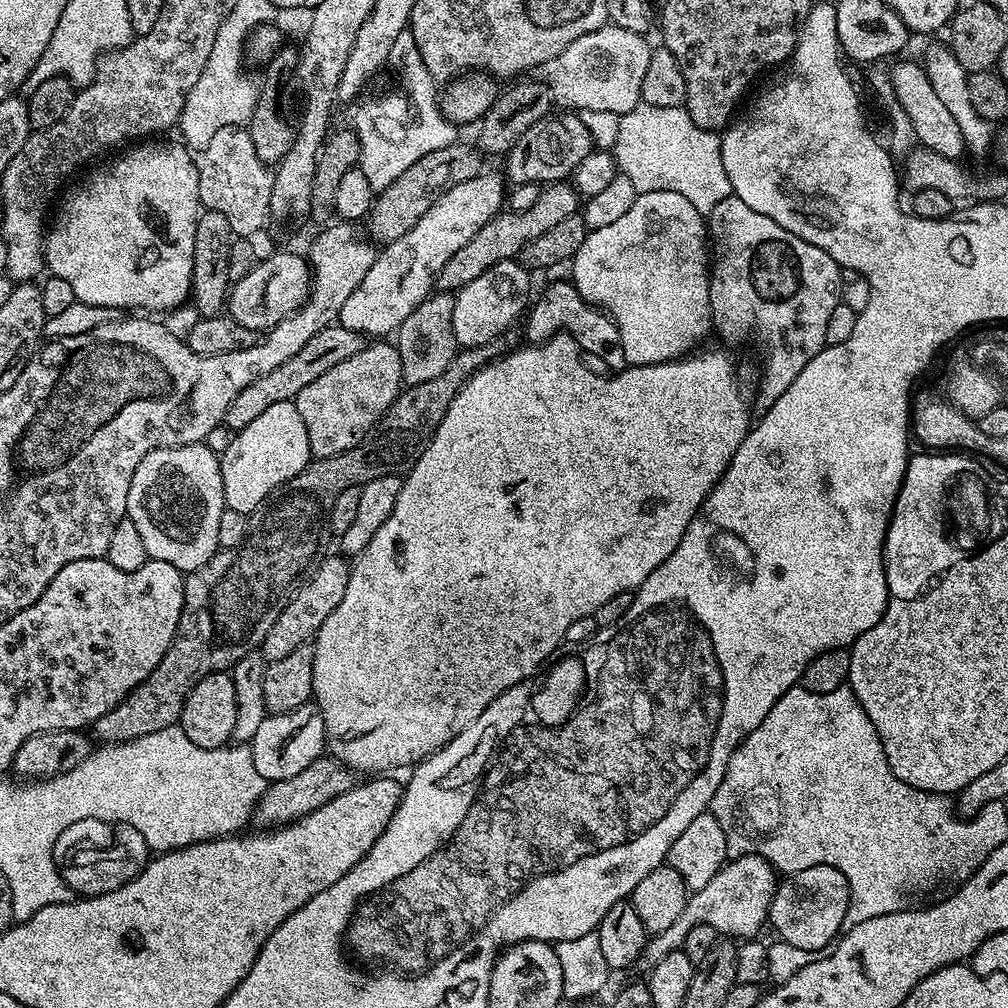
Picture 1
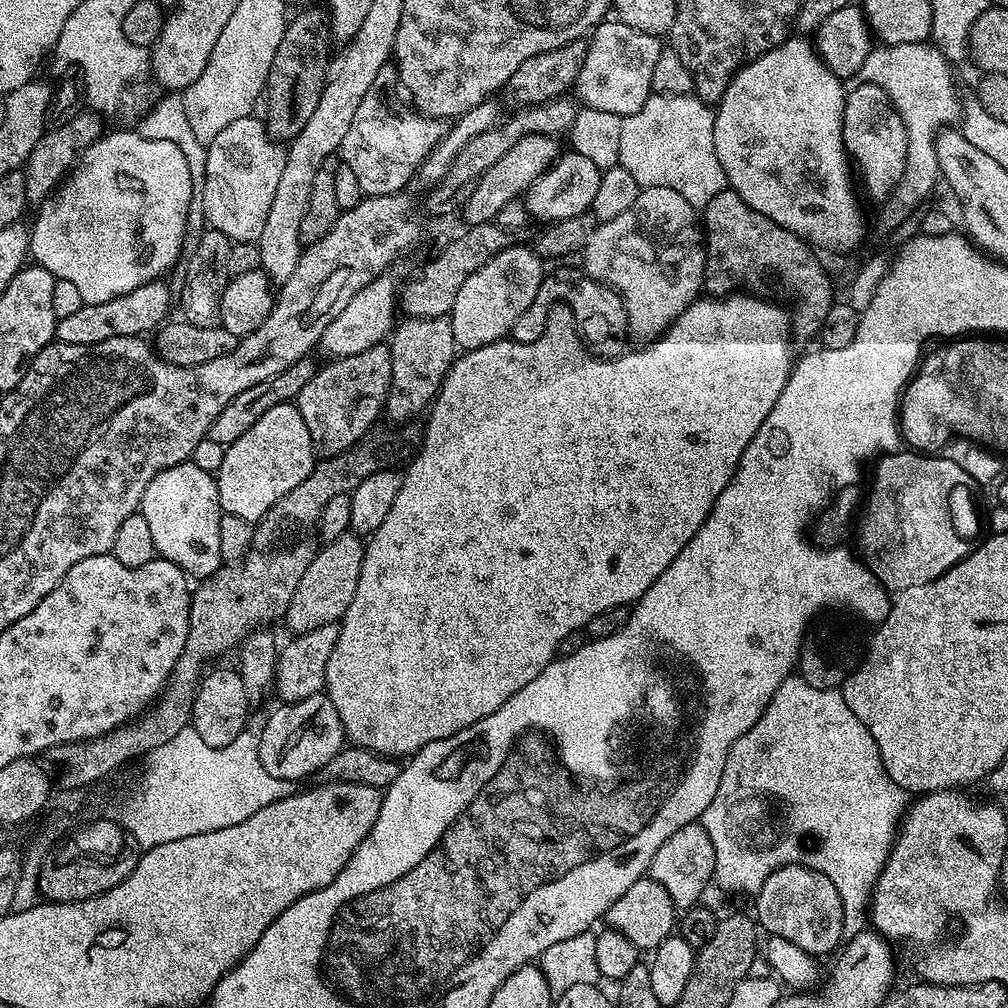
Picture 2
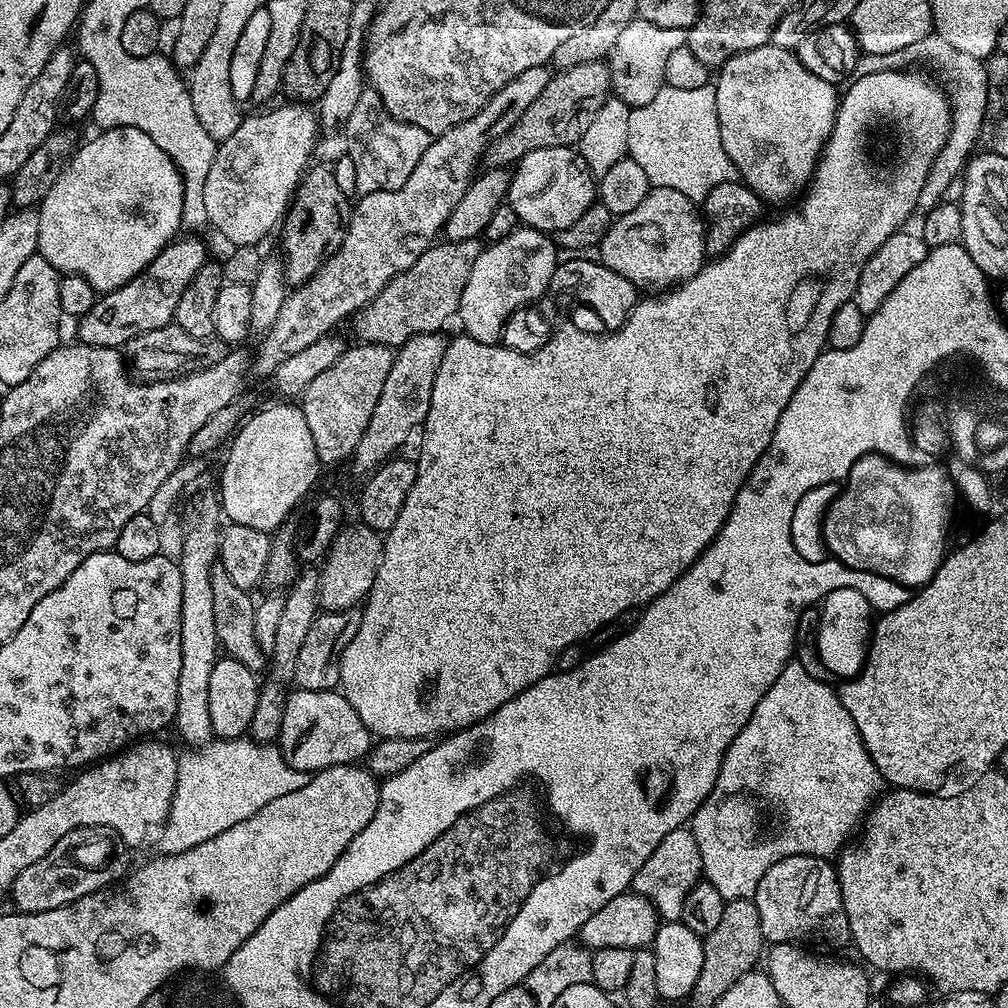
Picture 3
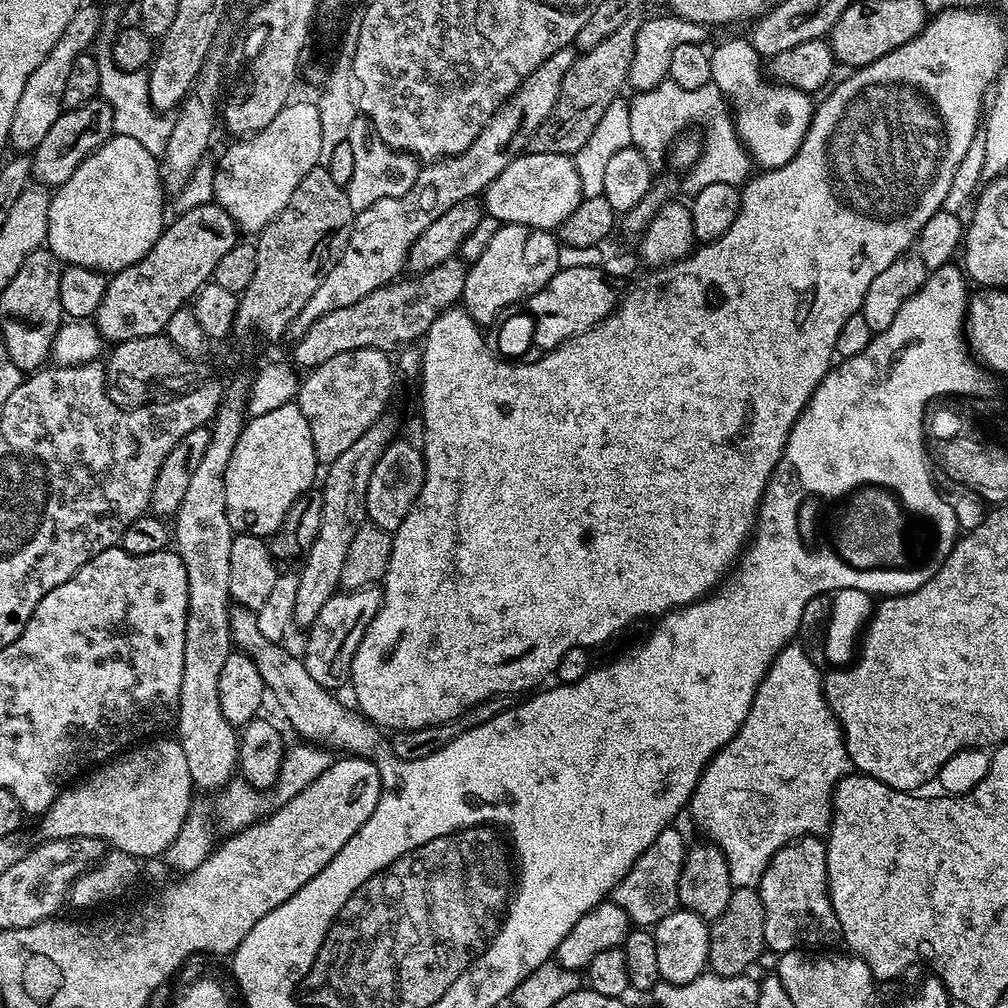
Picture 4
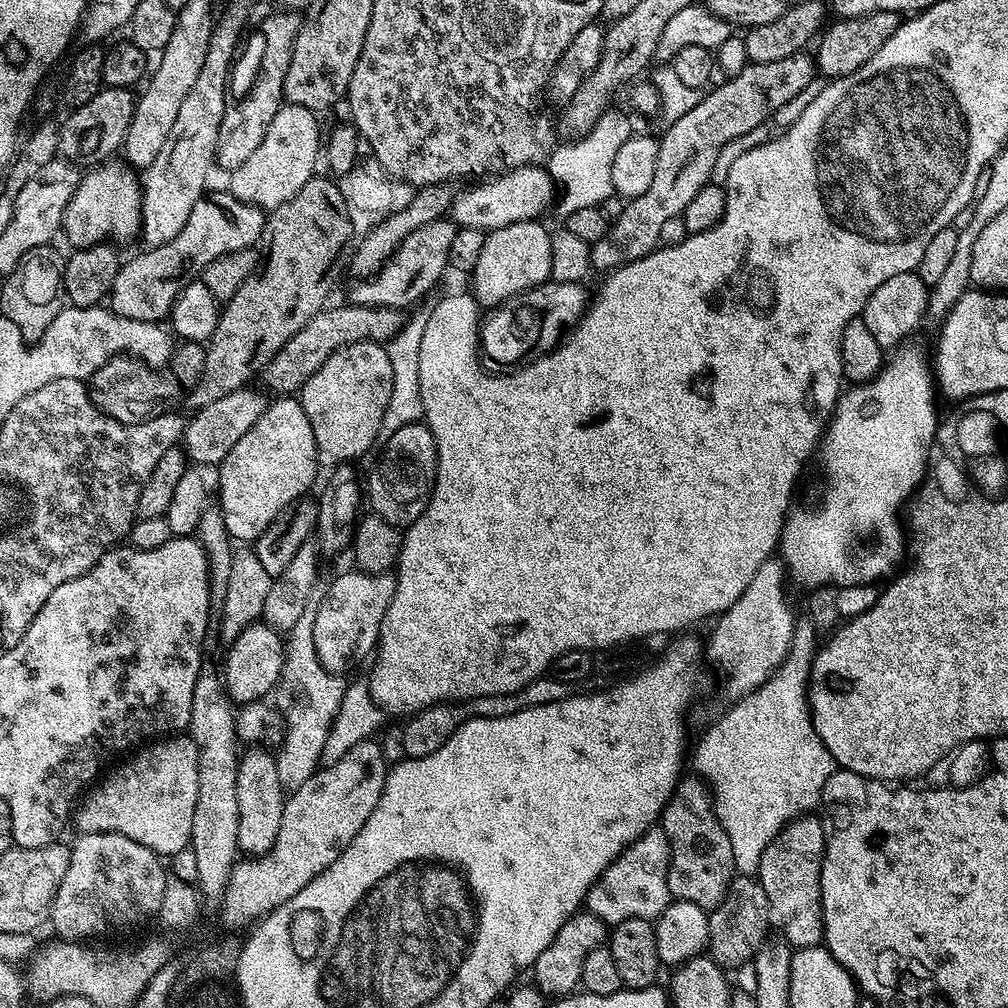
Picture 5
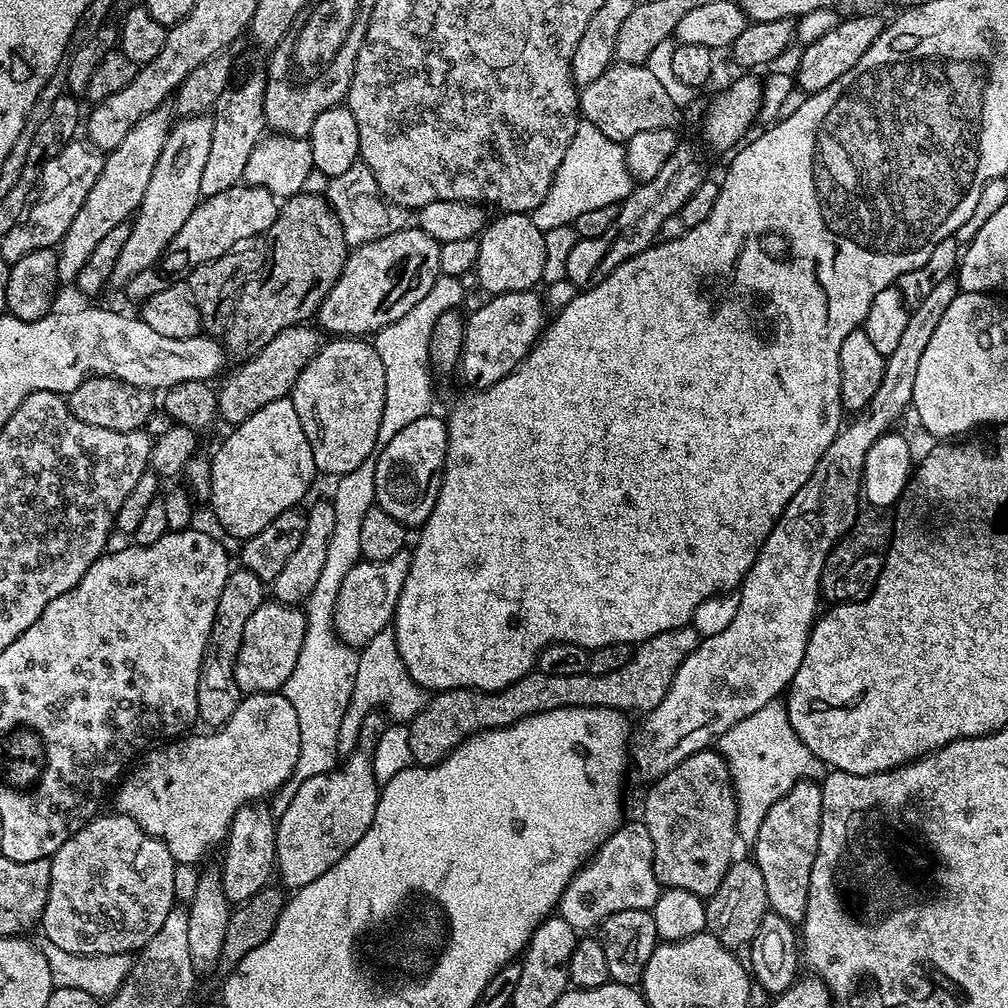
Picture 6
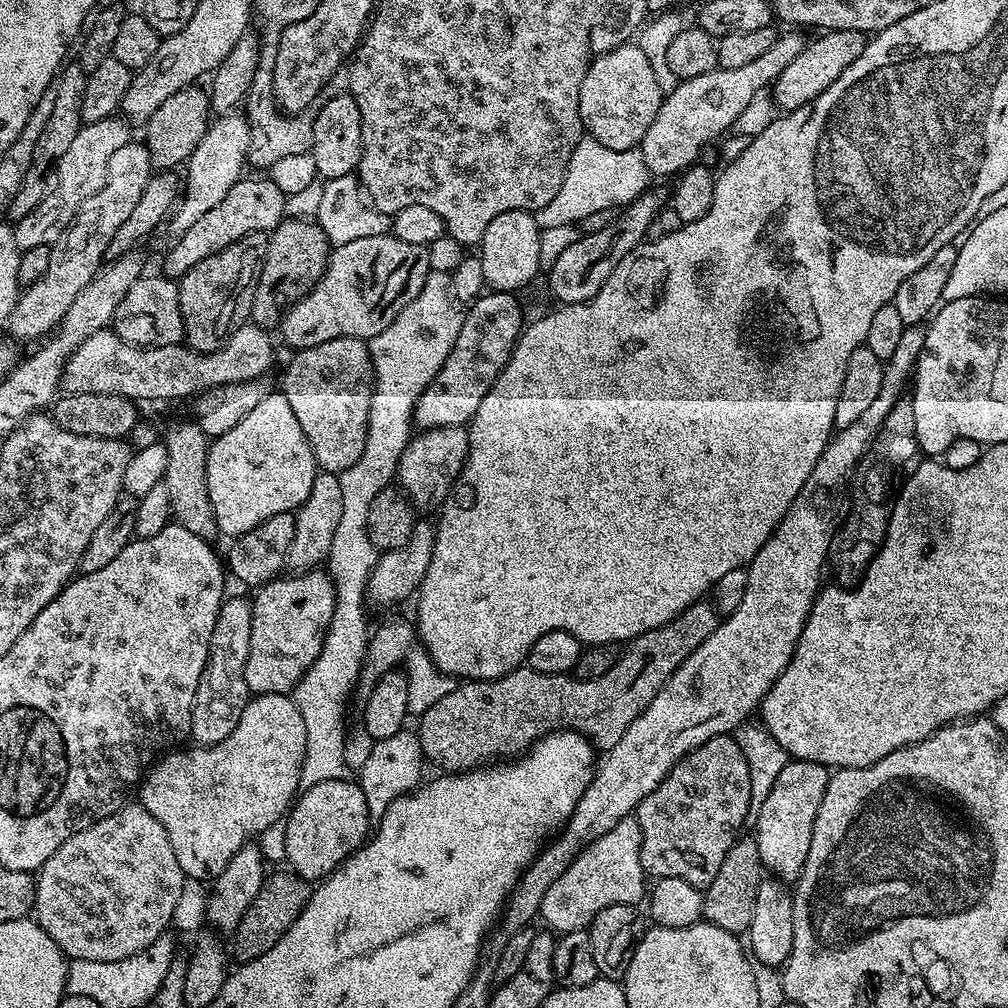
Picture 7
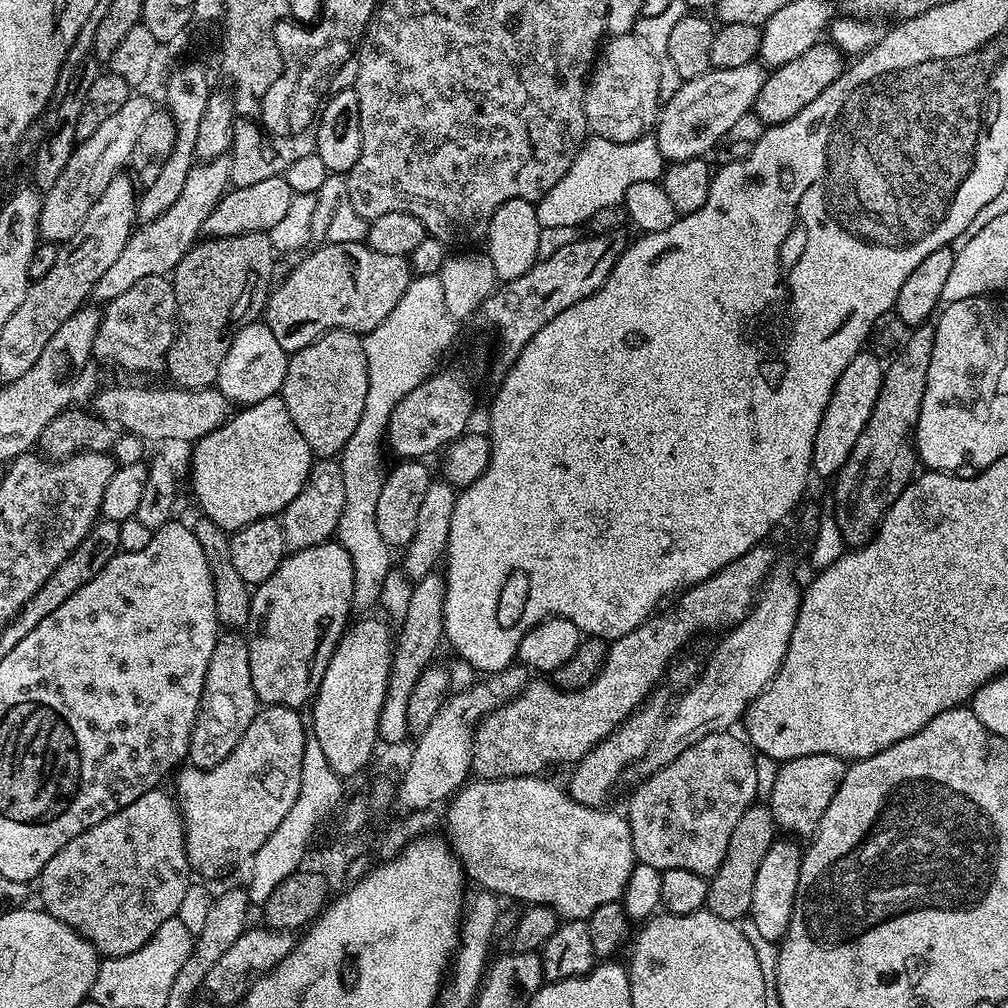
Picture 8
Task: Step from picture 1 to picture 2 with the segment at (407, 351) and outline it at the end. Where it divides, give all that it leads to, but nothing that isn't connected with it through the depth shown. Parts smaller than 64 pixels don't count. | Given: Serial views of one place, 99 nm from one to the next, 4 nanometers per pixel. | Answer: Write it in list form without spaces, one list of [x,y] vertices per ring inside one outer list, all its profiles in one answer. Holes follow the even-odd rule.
[[[409,316],[395,325],[390,336],[392,373],[390,390],[384,403],[384,412],[392,420],[412,422],[420,411],[427,409],[436,399],[436,393],[444,385],[446,374],[456,361],[458,349],[454,342],[454,330],[448,316],[422,318]]]

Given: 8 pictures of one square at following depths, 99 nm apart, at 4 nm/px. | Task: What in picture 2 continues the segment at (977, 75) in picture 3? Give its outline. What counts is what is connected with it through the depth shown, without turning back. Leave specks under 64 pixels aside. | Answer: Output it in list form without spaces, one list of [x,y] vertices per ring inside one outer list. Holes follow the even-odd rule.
[[[896,43],[875,45],[865,62],[856,71],[856,84],[880,86],[892,100],[907,130],[906,170],[900,184],[888,197],[880,216],[870,228],[870,238],[876,242],[888,239],[915,212],[940,178],[937,139],[944,127],[957,123],[963,113],[963,101],[958,96],[948,61],[931,43]]]

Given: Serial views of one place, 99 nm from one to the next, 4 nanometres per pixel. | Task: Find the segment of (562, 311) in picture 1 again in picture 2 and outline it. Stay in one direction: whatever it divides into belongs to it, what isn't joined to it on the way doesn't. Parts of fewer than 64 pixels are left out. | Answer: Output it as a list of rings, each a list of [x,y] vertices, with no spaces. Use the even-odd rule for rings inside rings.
[[[556,266],[556,268],[545,275],[542,286],[538,286],[538,294],[534,294],[534,302],[530,302],[530,306],[526,306],[526,310],[520,317],[518,322],[514,322],[512,331],[510,333],[511,339],[514,340],[533,340],[542,334],[542,330],[548,321],[548,315],[554,305],[558,303],[566,303],[570,306],[570,310],[576,319],[576,326],[580,330],[580,335],[583,336],[585,344],[588,349],[596,356],[603,356],[606,360],[612,360],[616,356],[623,356],[626,351],[624,339],[629,339],[630,333],[628,331],[628,315],[626,314],[626,306],[624,299],[622,299],[609,284],[603,284],[600,280],[588,275],[583,267],[576,266],[576,268],[560,268],[564,266]]]

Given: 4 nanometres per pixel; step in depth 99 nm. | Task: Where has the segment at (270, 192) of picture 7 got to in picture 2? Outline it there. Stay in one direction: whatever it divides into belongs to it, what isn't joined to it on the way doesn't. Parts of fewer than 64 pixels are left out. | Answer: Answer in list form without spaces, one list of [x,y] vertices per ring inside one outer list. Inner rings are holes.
[[[163,279],[151,280],[130,294],[110,298],[110,302],[84,304],[72,316],[56,321],[55,339],[62,344],[94,346],[94,342],[106,342],[106,338],[143,337],[144,332],[155,333],[169,319],[168,307],[174,304],[174,292],[164,285]]]

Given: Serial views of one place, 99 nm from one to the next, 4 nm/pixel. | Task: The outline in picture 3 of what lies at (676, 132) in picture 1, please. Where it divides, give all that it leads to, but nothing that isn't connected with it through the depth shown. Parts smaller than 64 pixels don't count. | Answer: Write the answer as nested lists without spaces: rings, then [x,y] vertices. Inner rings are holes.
[[[711,83],[698,90],[674,90],[663,87],[646,106],[632,109],[628,156],[642,166],[652,188],[669,188],[702,202],[714,186],[737,179],[736,164],[722,150],[718,130],[718,102]]]

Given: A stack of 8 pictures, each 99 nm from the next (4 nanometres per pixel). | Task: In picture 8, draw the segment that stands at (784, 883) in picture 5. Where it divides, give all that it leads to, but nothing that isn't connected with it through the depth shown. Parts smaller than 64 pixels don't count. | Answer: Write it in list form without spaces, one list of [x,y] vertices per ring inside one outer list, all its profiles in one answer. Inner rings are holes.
[[[806,754],[802,758],[785,760],[777,768],[780,769],[772,780],[772,800],[770,799],[777,829],[784,831],[785,828],[788,832],[797,832],[800,836],[806,835],[805,837],[815,833],[822,814],[826,814],[826,806],[830,806],[844,780],[845,761],[830,754]]]

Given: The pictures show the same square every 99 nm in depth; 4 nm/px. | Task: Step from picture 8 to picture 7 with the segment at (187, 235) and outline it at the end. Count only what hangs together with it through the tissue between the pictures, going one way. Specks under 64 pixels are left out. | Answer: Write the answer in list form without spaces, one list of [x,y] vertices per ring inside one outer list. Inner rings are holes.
[[[222,114],[209,123],[208,132],[198,141],[197,148],[194,149],[186,161],[186,168],[188,168],[186,192],[188,188],[188,197],[185,200],[183,197],[171,213],[170,224],[172,220],[173,237],[179,238],[183,236],[186,230],[190,230],[190,226],[194,226],[194,222],[198,222],[198,218],[202,218],[202,214],[208,213],[209,210],[214,210],[214,206],[218,206],[218,202],[222,202],[222,198],[226,198],[226,194],[230,194],[232,187],[245,175],[244,168],[246,169],[246,165],[248,164],[249,150],[250,126],[248,125],[247,115]]]

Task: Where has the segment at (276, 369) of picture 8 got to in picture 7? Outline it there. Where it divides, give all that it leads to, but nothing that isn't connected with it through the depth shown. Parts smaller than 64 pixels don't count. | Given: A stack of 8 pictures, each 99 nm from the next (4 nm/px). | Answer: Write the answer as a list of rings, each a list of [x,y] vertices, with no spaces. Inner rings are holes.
[[[245,322],[232,333],[230,339],[216,352],[195,352],[183,343],[157,344],[155,346],[137,346],[127,344],[115,331],[105,330],[90,334],[68,356],[64,364],[62,388],[65,393],[89,392],[90,394],[118,394],[127,396],[133,402],[140,400],[176,400],[179,396],[195,398],[210,388],[223,384],[246,382],[261,379],[264,371],[272,364],[272,340],[263,327],[252,322]]]

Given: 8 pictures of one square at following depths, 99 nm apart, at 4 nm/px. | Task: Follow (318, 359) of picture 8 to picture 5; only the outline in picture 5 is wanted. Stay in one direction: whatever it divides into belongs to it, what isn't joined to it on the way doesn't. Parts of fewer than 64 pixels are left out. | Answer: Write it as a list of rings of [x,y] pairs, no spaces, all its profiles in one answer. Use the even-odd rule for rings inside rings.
[[[375,340],[354,342],[326,358],[317,372],[311,376],[298,393],[302,410],[310,418],[310,430],[314,430],[316,459],[321,465],[348,466],[380,440],[382,414],[386,414],[386,402],[390,402],[390,390],[394,390],[394,370],[390,366],[390,354],[383,343]]]

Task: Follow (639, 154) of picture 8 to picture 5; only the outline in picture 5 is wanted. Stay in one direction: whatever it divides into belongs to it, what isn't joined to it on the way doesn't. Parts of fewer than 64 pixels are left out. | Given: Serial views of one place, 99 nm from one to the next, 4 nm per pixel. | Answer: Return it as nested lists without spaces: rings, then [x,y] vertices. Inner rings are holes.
[[[609,110],[594,122],[587,134],[578,140],[557,143],[549,154],[546,167],[552,176],[553,185],[558,189],[558,199],[555,201],[555,211],[561,212],[566,218],[574,214],[574,210],[582,210],[586,206],[598,206],[606,202],[614,193],[610,182],[610,170],[614,166],[614,158],[622,142],[626,142],[634,134],[632,124],[620,112]]]

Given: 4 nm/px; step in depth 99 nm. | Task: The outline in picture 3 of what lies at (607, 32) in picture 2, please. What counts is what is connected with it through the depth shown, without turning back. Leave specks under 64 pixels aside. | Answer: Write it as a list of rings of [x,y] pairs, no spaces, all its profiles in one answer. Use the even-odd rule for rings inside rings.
[[[639,18],[632,20],[630,26],[622,30],[618,42],[614,42],[614,50],[606,58],[612,83],[611,95],[631,109],[646,106],[646,102],[650,102],[658,95],[658,90],[665,87],[664,75],[670,54],[673,50],[685,47],[685,44],[685,30],[654,26],[654,22],[646,22]]]

